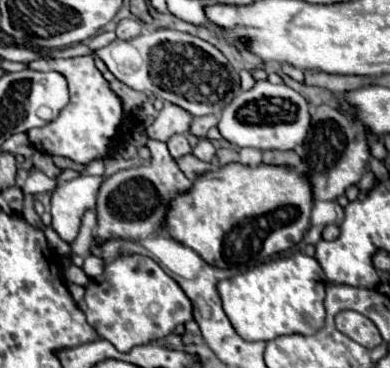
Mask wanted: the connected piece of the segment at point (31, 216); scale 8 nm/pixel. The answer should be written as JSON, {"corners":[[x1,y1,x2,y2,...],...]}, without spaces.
{"corners":[[25,194,22,216,25,216,25,220,27,220,30,224,33,224,34,226,39,226,39,228,45,230,46,227,41,222,40,216,36,213,34,209,33,194]]}

